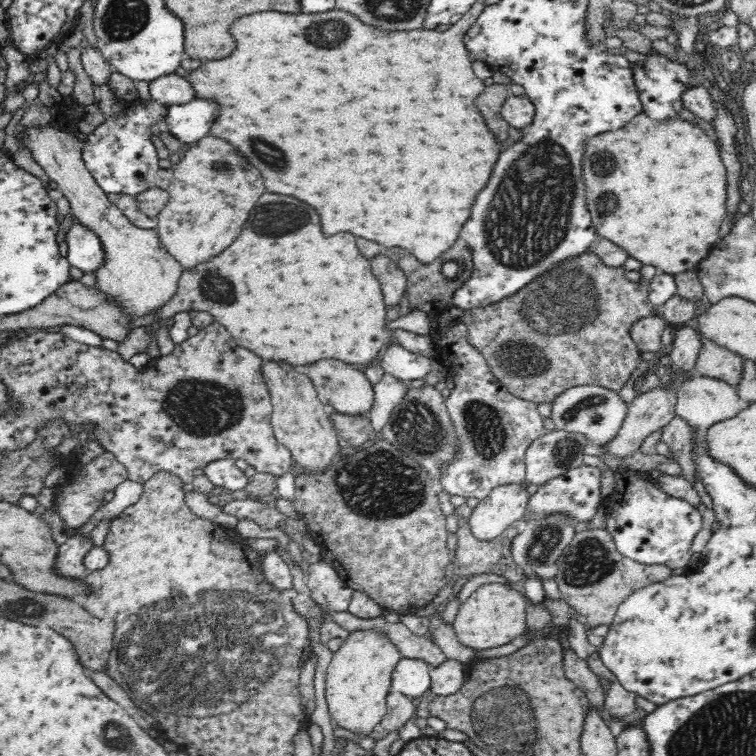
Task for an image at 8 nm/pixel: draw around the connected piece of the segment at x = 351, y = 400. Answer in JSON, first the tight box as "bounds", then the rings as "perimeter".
{"bounds":[308,360,374,415],"perimeter":[[[322,360],[308,366],[308,377],[314,380],[317,394],[321,402],[330,410],[344,415],[367,415],[374,405],[374,391],[372,383],[364,372],[352,368],[349,364],[338,360]]]}

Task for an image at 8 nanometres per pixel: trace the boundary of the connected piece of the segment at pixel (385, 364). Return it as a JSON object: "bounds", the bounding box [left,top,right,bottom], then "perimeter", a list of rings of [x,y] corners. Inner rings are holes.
{"bounds":[382,343,432,380],"perimeter":[[[398,343],[386,347],[382,356],[382,368],[388,374],[402,380],[418,380],[432,370],[430,358],[410,352]]]}

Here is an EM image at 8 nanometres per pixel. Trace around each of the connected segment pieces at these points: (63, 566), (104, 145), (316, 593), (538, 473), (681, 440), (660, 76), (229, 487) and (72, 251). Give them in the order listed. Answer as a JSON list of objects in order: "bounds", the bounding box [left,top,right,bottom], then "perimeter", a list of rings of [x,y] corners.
[{"bounds":[56,535,95,579],"perimeter":[[[68,535],[67,540],[59,546],[58,556],[56,558],[56,573],[64,575],[70,579],[82,579],[90,569],[84,565],[84,556],[95,545],[90,539],[90,535]]]},{"bounds":[81,98,168,196],"perimeter":[[[138,98],[135,105],[123,106],[121,113],[106,116],[105,122],[84,138],[81,157],[85,167],[106,194],[136,196],[156,187],[160,159],[152,143],[152,126],[159,123],[164,125],[168,106],[153,98],[150,102]]]},{"bounds":[306,558,354,613],"perimeter":[[[322,558],[311,561],[306,583],[312,592],[312,598],[321,599],[324,596],[329,610],[339,613],[347,611],[354,590],[348,587],[338,571]]]},{"bounds":[525,431,590,489],"perimeter":[[[547,431],[525,454],[525,480],[533,489],[564,471],[584,464],[584,446],[590,441],[578,432]]]},{"bounds":[662,415,695,483],"perimeter":[[[677,415],[662,428],[662,441],[669,447],[672,458],[680,464],[682,477],[690,483],[695,482],[694,453],[692,453],[693,428]]]},{"bounds":[632,46,698,121],"perimeter":[[[640,46],[644,49],[648,58],[644,62],[632,64],[634,82],[638,88],[639,97],[642,101],[642,111],[650,115],[654,121],[675,117],[678,111],[684,107],[682,102],[683,92],[690,86],[698,83],[698,78],[694,74],[692,64],[677,63],[673,58],[666,55],[652,52],[647,46]]]},{"bounds":[203,459,249,495],"perimeter":[[[232,459],[212,461],[206,464],[203,471],[210,482],[215,484],[216,489],[224,495],[234,490],[243,490],[249,480]]]},{"bounds":[65,224,106,274],"perimeter":[[[73,224],[65,240],[68,245],[67,260],[74,269],[91,274],[106,262],[102,241],[87,226]]]}]

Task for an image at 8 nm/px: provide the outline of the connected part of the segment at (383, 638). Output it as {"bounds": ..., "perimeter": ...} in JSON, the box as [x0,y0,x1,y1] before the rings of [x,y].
{"bounds":[325,629,402,736],"perimeter":[[[374,629],[349,632],[340,648],[333,653],[326,669],[325,698],[333,724],[364,736],[378,728],[385,714],[391,711],[386,698],[392,673],[402,657],[386,633]]]}

